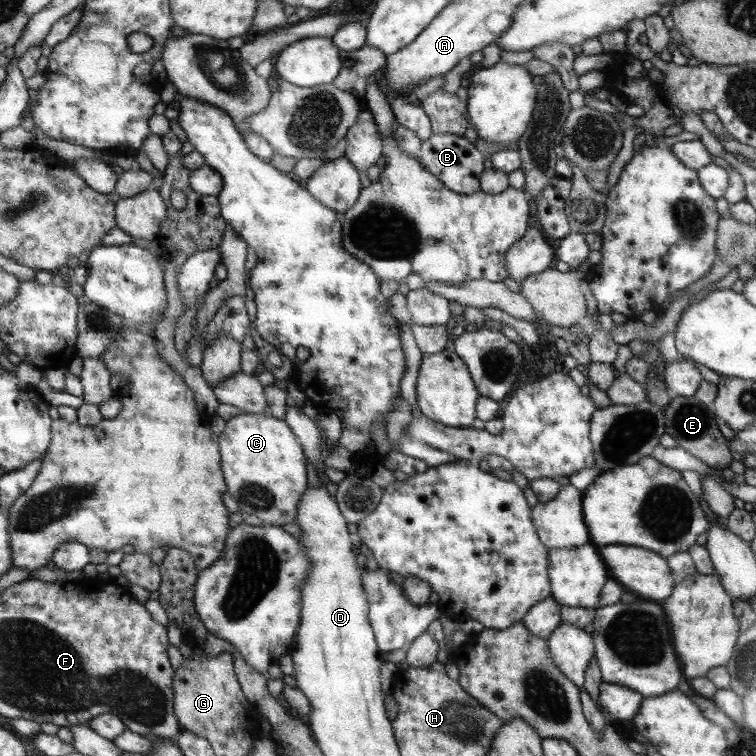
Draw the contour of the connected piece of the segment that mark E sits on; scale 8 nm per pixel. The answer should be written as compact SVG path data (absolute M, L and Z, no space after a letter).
M677 396L671 398L667 407L663 408L665 433L675 440L676 446L703 462L707 467L722 470L732 462L728 442L720 434L717 419L710 405L699 403L694 396Z

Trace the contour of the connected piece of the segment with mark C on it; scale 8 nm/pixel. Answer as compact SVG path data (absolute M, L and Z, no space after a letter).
M240 413L226 421L221 436L221 473L227 484L227 492L237 501L238 510L253 514L263 524L278 526L294 522L301 496L307 492L305 458L300 442L292 434L284 420L276 420L269 414Z

